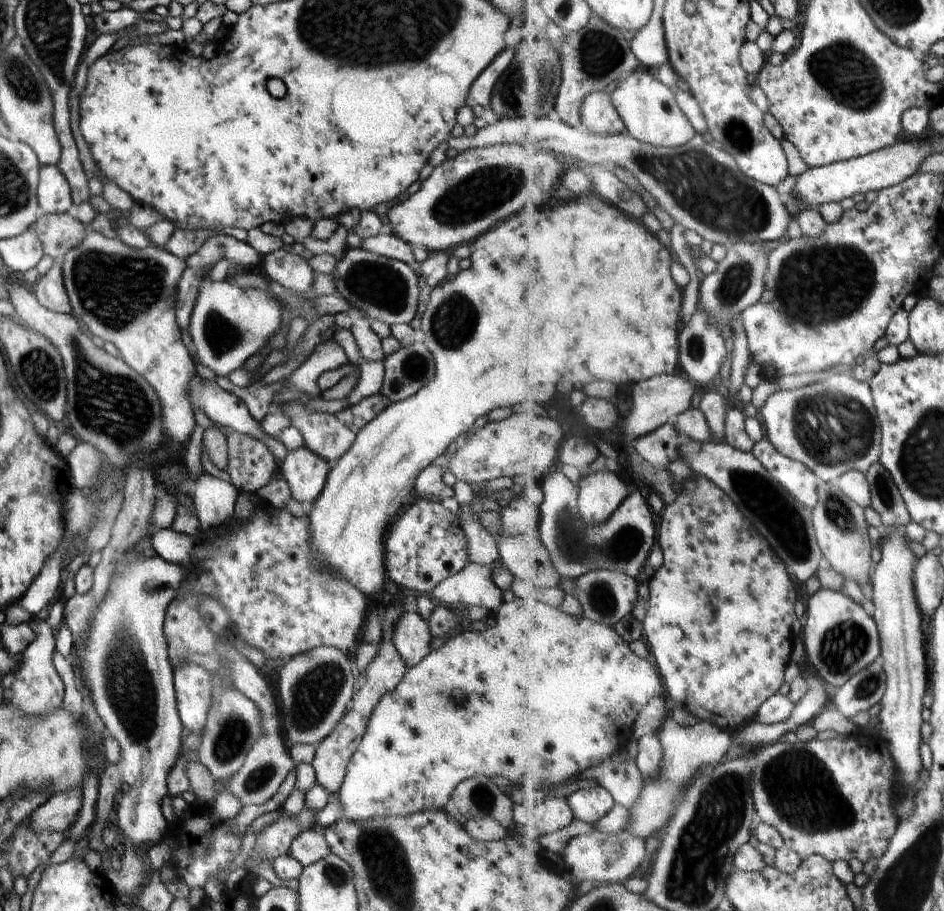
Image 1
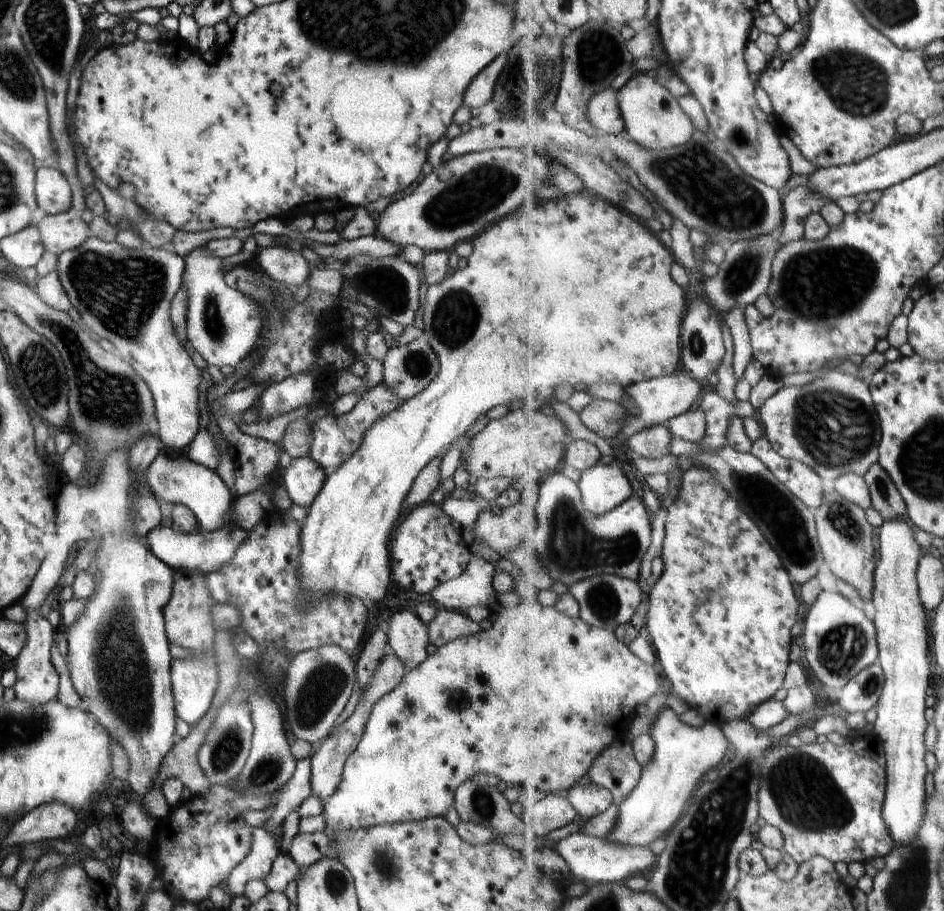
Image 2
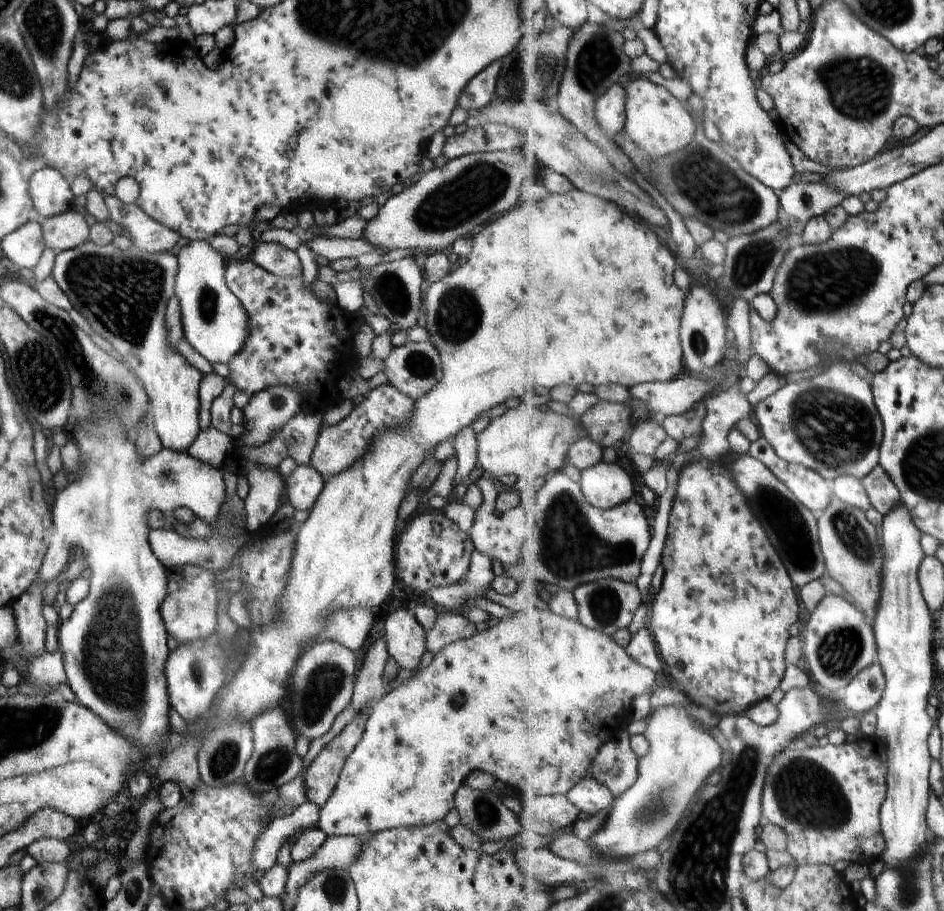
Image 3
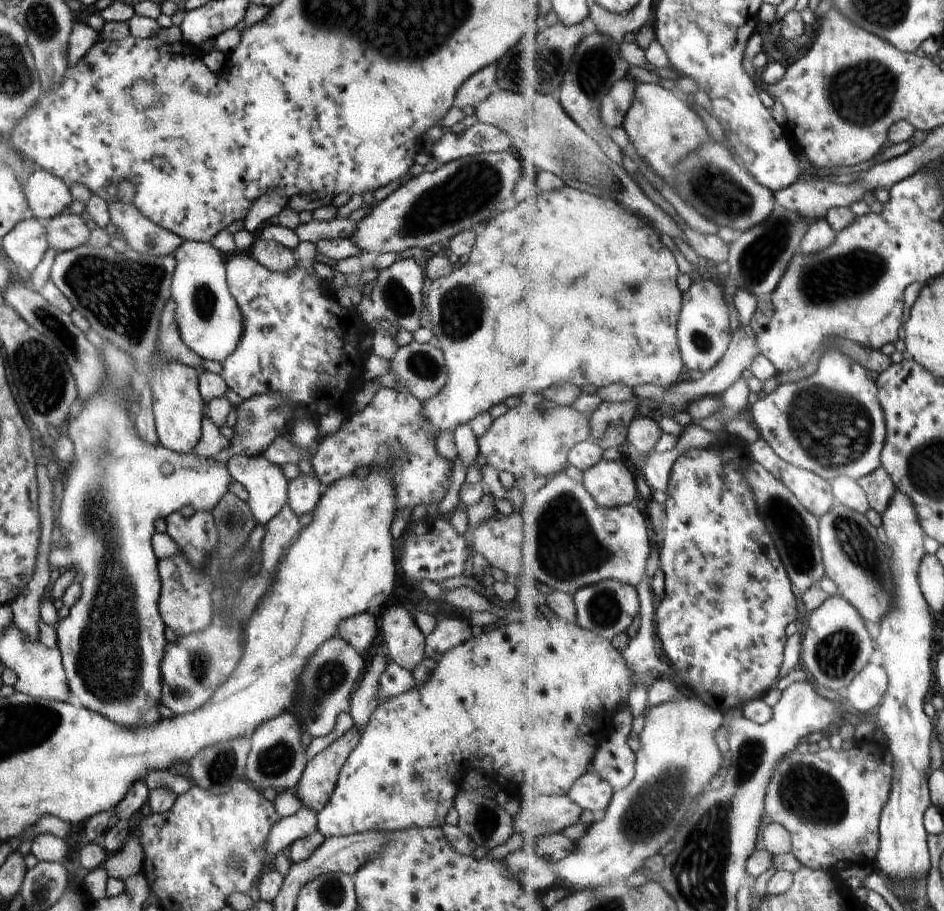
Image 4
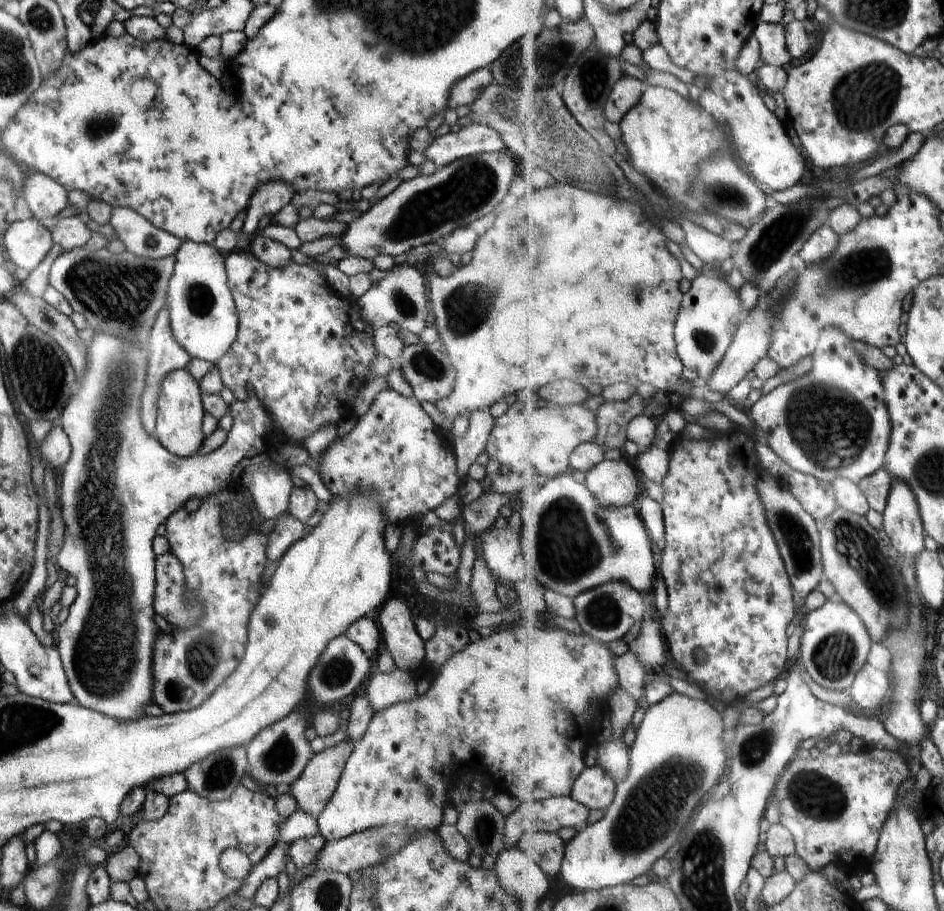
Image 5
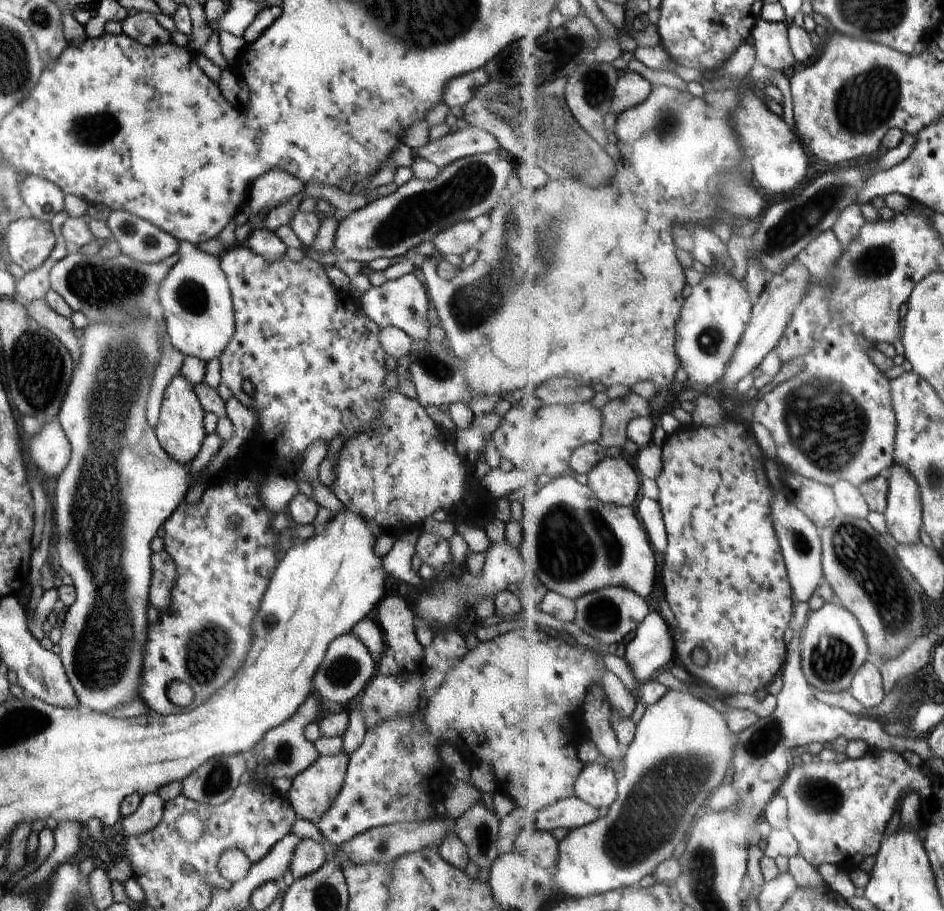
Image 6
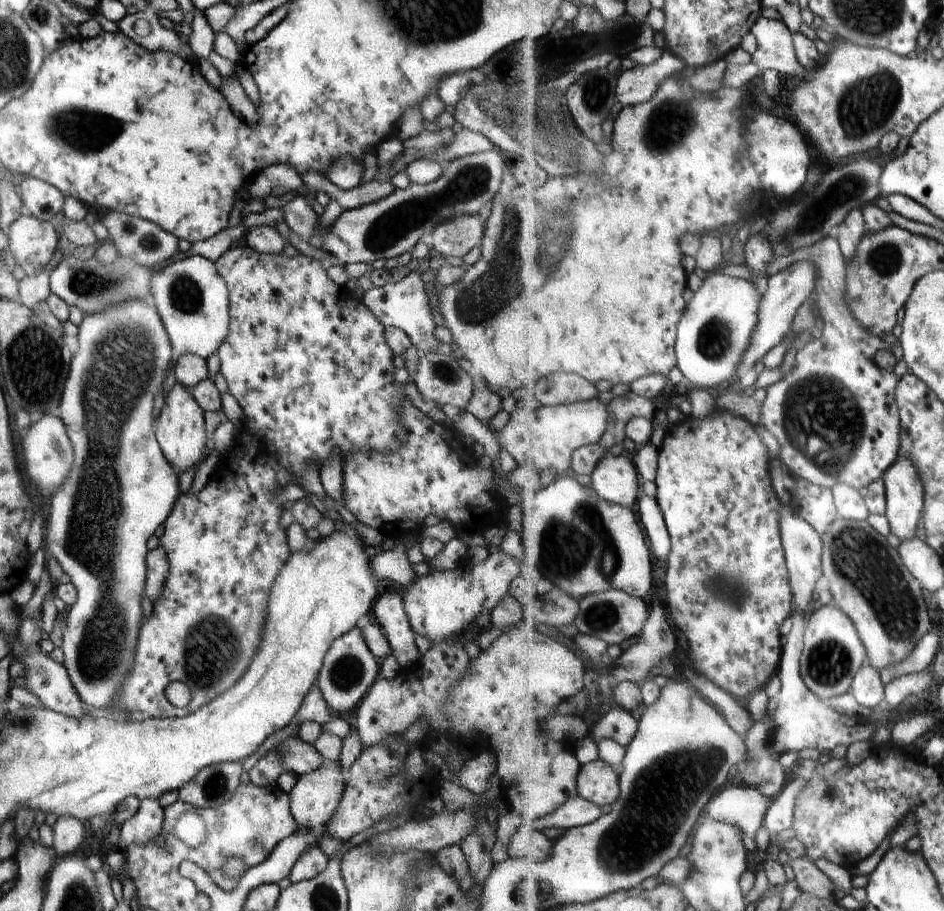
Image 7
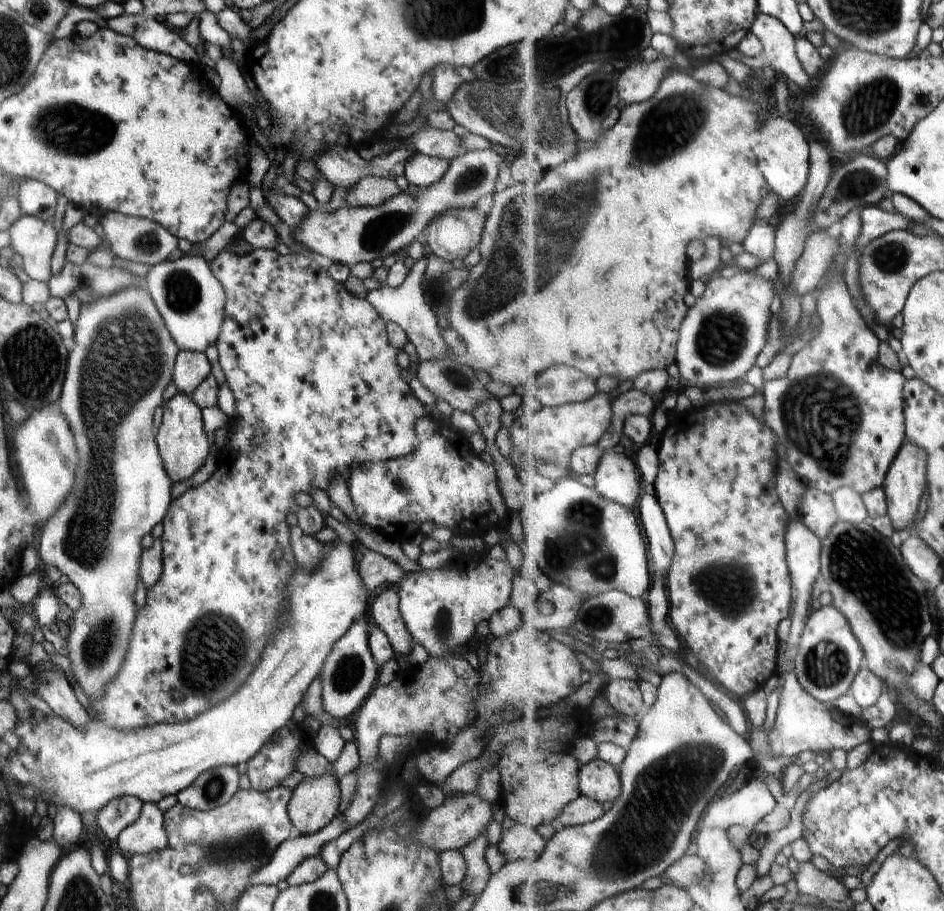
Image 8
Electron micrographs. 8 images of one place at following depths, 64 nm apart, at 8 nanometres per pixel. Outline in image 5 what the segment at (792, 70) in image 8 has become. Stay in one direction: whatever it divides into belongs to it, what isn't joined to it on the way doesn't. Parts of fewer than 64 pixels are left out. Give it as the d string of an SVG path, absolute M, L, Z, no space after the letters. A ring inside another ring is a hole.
M761 22L755 33L758 40L762 40L762 60L781 67L795 62L788 46L786 26L782 22Z

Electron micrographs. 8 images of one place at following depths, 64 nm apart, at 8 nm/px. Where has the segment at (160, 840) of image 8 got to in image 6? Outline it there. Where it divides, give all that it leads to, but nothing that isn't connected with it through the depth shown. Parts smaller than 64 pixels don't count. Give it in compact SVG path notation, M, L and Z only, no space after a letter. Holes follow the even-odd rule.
M151 793L143 797L140 807L134 814L124 817L124 840L133 835L142 835L146 831L154 829L163 818L165 802L157 793Z

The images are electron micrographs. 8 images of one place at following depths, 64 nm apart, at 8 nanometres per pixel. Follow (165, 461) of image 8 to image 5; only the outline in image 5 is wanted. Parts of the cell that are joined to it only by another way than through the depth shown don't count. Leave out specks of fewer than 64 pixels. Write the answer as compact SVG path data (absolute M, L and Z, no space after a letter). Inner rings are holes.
M188 369L170 372L160 386L158 394L158 416L156 419L156 438L158 442L172 454L180 458L188 458L198 453L205 440L201 424L205 410L202 404L199 382Z

